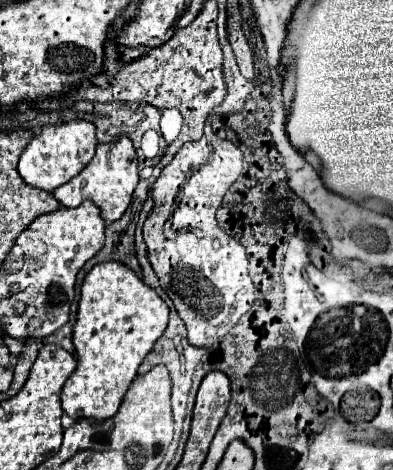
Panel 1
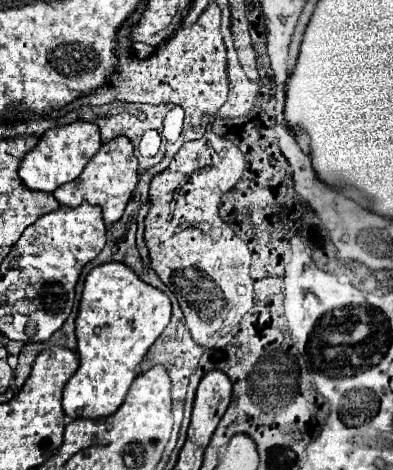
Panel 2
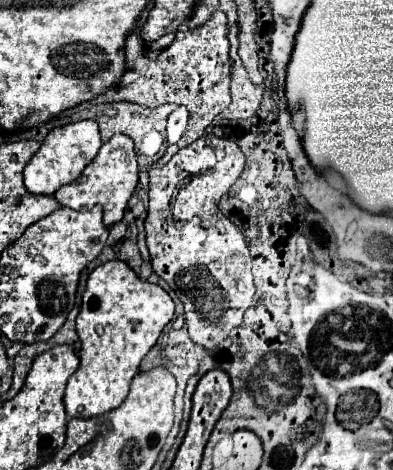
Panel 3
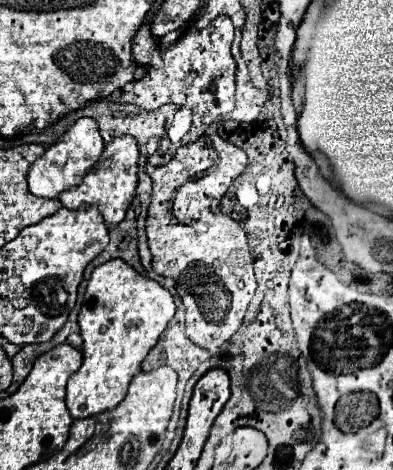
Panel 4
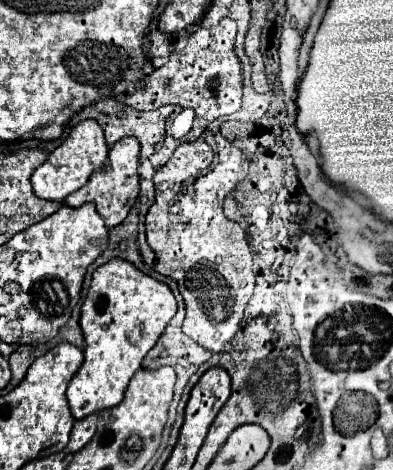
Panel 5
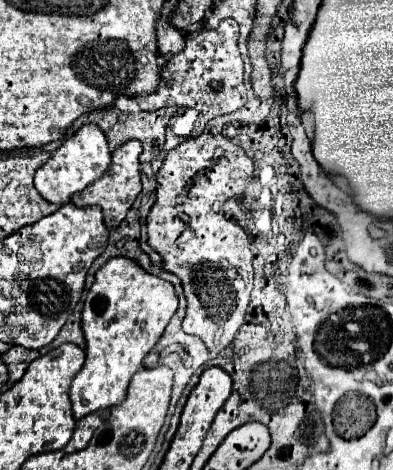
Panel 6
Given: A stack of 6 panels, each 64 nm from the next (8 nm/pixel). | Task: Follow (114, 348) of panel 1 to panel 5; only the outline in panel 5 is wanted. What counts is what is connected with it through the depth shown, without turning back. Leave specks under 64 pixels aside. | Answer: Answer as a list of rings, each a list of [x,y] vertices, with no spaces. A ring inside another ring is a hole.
[[[116,258],[116,260],[108,260],[106,264],[102,264],[100,268],[94,270],[92,282],[88,288],[88,296],[86,296],[86,300],[82,304],[82,312],[80,312],[80,328],[84,332],[84,342],[86,342],[84,364],[74,374],[74,378],[68,384],[68,390],[66,390],[70,412],[76,420],[86,418],[88,414],[94,414],[98,410],[114,408],[122,400],[130,378],[136,374],[136,370],[142,368],[142,358],[158,342],[158,338],[162,336],[166,324],[170,322],[170,318],[174,314],[176,314],[176,298],[170,292],[170,288],[166,284],[142,274],[134,264],[128,264],[120,258]]]

